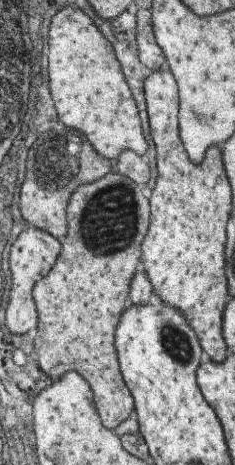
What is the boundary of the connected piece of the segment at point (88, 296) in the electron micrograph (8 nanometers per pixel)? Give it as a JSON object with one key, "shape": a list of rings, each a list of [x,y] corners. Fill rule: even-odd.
{"shape":[[[110,172],[95,182],[76,186],[65,209],[67,232],[63,238],[58,239],[61,252],[53,268],[35,282],[32,288],[37,314],[37,332],[31,340],[35,350],[33,358],[53,381],[65,372],[75,371],[80,374],[92,390],[94,407],[101,424],[109,430],[129,418],[134,410],[133,398],[121,378],[115,360],[113,330],[121,310],[125,308],[123,302],[128,300],[131,278],[140,267],[140,244],[149,222],[149,204],[141,190],[142,187],[126,176]]]}

